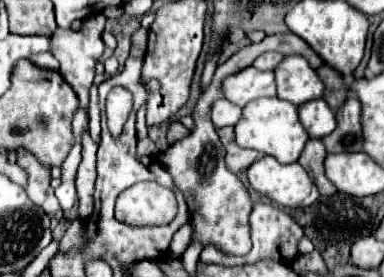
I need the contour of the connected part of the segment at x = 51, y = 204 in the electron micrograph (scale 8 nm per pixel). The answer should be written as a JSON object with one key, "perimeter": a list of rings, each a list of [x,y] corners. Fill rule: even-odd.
{"perimeter":[[[22,147],[16,153],[18,153],[18,165],[28,171],[26,193],[30,195],[30,199],[44,211],[50,211],[50,213],[60,211],[60,203],[54,197],[54,189],[50,185],[50,167],[40,163],[30,151]]]}

